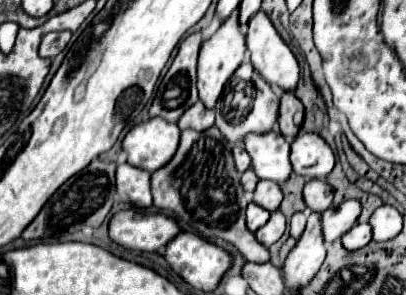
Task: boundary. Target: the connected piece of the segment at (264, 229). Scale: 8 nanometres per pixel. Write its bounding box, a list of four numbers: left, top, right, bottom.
[255,210,287,246]

